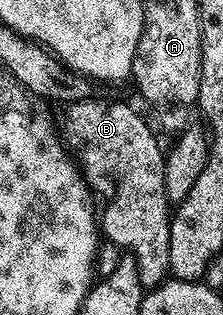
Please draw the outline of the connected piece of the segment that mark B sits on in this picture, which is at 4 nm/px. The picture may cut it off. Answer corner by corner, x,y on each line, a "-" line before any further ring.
75,101
66,113
66,122
62,125
61,136
67,150
76,158
80,172
93,196
103,201
100,205
100,229
110,241
118,245
130,245
129,252
134,255
138,265
138,278
143,287
161,285
167,280
170,260
171,206
168,204
164,169
164,149
158,146
152,130
146,126
146,121
130,105
122,101

